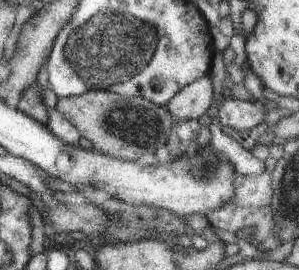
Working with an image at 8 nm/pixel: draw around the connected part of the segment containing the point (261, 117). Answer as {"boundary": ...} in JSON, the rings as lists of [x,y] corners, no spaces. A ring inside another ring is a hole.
{"boundary":[[[222,95],[219,98],[220,124],[235,130],[251,130],[265,121],[265,110],[259,103],[239,101]]]}

